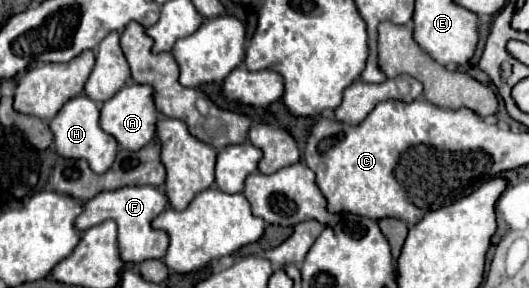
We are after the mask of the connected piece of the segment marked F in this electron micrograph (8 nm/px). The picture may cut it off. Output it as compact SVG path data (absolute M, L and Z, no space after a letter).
M143 185L143 187L123 187L117 191L103 191L83 205L83 213L75 219L77 231L87 231L107 219L113 219L119 229L119 253L125 263L141 263L147 259L163 259L169 247L169 237L165 231L151 227L151 221L167 209L167 197L161 189Z

